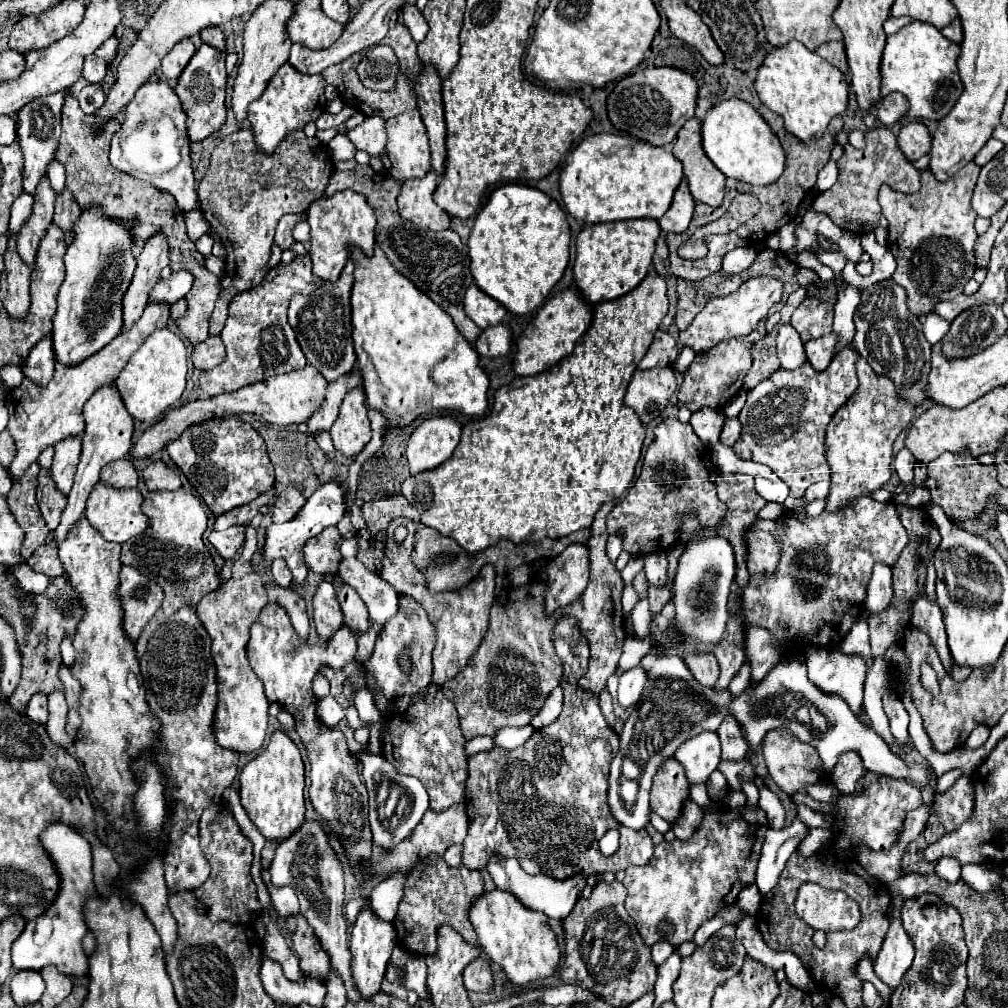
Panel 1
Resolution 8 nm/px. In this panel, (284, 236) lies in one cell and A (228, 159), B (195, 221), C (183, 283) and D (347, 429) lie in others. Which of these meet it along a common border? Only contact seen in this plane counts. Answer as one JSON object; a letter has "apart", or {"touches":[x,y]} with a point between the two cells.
{"A":{"touches":[279,220]},"B":"apart","C":"apart","D":"apart"}

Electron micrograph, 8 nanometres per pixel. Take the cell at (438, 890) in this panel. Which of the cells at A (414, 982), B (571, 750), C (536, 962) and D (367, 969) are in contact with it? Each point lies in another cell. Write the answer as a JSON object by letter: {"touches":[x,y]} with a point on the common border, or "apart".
{"A":{"touches":[417,954]},"B":{"touches":[468,867]},"C":{"touches":[469,918]},"D":{"touches":[395,932]}}

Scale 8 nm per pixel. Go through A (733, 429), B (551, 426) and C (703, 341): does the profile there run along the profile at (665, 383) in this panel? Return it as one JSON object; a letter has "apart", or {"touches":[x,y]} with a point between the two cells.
{"A":"apart","B":{"touches":[628,405]},"C":"apart"}

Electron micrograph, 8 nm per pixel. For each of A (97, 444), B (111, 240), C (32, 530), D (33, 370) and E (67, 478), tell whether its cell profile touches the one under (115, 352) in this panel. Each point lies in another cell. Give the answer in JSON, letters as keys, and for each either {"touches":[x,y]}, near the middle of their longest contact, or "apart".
{"A":{"touches":[85,403]},"B":{"touches":[90,355]},"C":{"touches":[24,471]},"D":{"touches":[45,384]},"E":{"touches":[67,437]}}

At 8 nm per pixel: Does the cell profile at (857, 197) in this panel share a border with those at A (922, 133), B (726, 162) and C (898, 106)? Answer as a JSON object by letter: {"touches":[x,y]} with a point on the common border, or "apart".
{"A":{"touches":[900,149]},"B":"apart","C":{"touches":[885,126]}}

